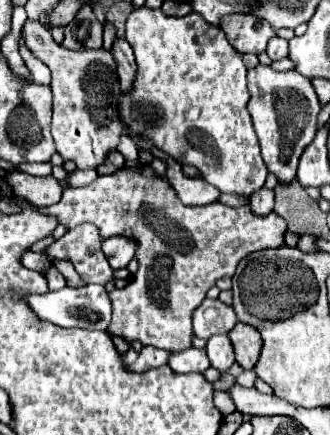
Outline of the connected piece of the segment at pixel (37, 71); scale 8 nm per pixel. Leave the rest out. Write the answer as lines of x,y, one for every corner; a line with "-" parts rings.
22,33
19,41
19,52
27,68
34,77
34,82
49,86
51,83
51,72
49,68
40,59
33,56
32,53
28,50
25,45

